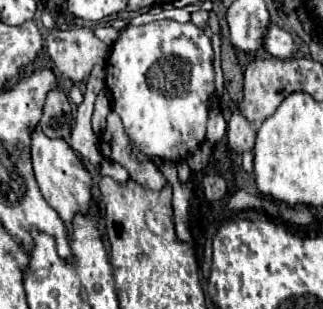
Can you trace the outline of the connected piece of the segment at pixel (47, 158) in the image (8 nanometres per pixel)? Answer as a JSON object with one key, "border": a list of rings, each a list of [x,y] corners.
{"border":[[[39,128],[33,132],[33,138],[31,138],[31,160],[33,160],[37,184],[45,200],[59,214],[65,226],[73,230],[73,218],[77,214],[89,214],[91,210],[91,186],[93,186],[91,172],[65,140],[47,138]]]}

